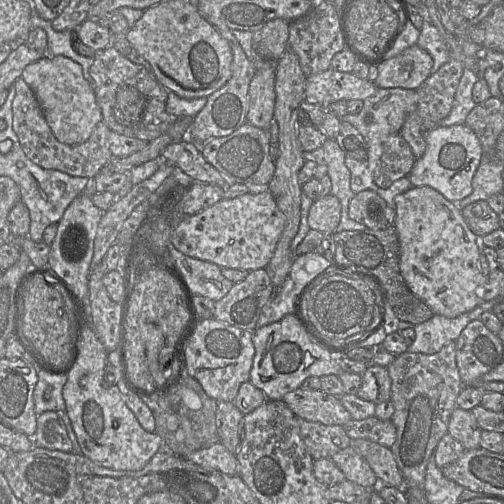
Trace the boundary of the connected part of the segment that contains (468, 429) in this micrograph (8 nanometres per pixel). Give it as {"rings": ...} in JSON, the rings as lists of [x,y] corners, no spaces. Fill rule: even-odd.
{"rings":[[[456,407],[451,413],[448,423],[448,433],[458,440],[465,449],[480,447],[483,429],[478,425],[471,410]]]}

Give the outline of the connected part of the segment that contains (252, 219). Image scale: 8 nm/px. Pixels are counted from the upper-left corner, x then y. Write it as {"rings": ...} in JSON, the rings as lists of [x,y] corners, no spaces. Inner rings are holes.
{"rings":[[[267,190],[222,199],[194,215],[181,217],[171,232],[171,243],[186,256],[251,272],[268,265],[283,229],[284,216]]]}

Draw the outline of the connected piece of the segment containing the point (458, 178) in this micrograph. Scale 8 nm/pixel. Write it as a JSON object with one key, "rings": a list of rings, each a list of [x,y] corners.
{"rings":[[[465,124],[437,127],[426,135],[426,151],[422,157],[416,159],[408,177],[414,187],[430,186],[447,200],[460,201],[473,191],[472,180],[481,156],[480,140]]]}

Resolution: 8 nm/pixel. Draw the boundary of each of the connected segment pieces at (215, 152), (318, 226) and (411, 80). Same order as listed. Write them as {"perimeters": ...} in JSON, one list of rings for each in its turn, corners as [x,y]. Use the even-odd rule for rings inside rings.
{"perimeters":[[[[245,122],[228,136],[213,138],[200,144],[200,151],[229,185],[236,183],[268,185],[275,173],[275,162],[269,156],[270,143],[270,128],[261,129]]],[[[332,194],[314,200],[308,215],[310,229],[333,234],[341,219],[340,200]]],[[[415,44],[378,67],[375,85],[378,88],[417,89],[431,75],[432,66],[431,55]]]]}

